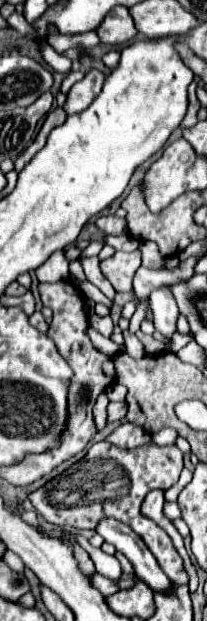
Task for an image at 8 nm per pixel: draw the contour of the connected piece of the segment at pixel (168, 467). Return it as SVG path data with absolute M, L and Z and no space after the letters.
M100 441L88 449L84 459L34 491L30 495L30 501L36 507L38 515L42 515L48 523L60 527L94 529L98 519L102 517L114 517L130 525L130 529L140 535L148 549L154 553L158 565L170 577L170 581L188 583L188 573L184 571L182 557L176 553L166 531L140 513L140 501L144 499L144 495L156 487L172 487L178 481L182 469L182 451L176 445L158 447L150 443L148 447L136 451L122 451L118 447L106 445L106 441Z

